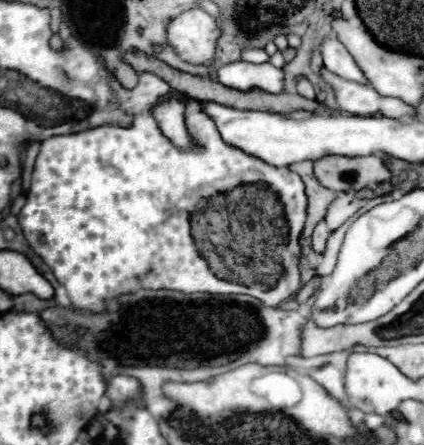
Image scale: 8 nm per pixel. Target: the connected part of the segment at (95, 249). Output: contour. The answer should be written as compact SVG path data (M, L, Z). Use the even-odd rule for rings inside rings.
M139 73L139 83L133 89L121 87L121 83L111 77L109 89L117 99L117 107L133 117L131 127L99 125L79 133L53 135L41 143L41 151L35 161L35 171L31 177L31 189L27 201L19 213L19 225L31 249L51 267L57 281L67 289L71 305L75 309L103 313L107 309L105 301L111 297L121 297L135 293L139 289L175 289L181 293L215 293L215 295L251 295L267 307L277 307L285 299L293 297L301 289L299 275L299 237L307 217L307 195L303 179L289 167L273 167L263 159L247 155L245 151L225 143L217 131L215 121L203 111L203 103L179 93L167 81L153 73ZM165 97L179 97L185 101L185 127L193 141L201 141L199 147L183 151L175 147L159 129L153 109ZM245 181L263 181L271 189L281 193L281 203L285 205L285 217L289 221L289 237L283 257L269 255L269 287L273 289L249 289L245 285L233 285L231 281L221 281L199 255L191 237L191 213L195 205L209 197L209 193L229 193Z

